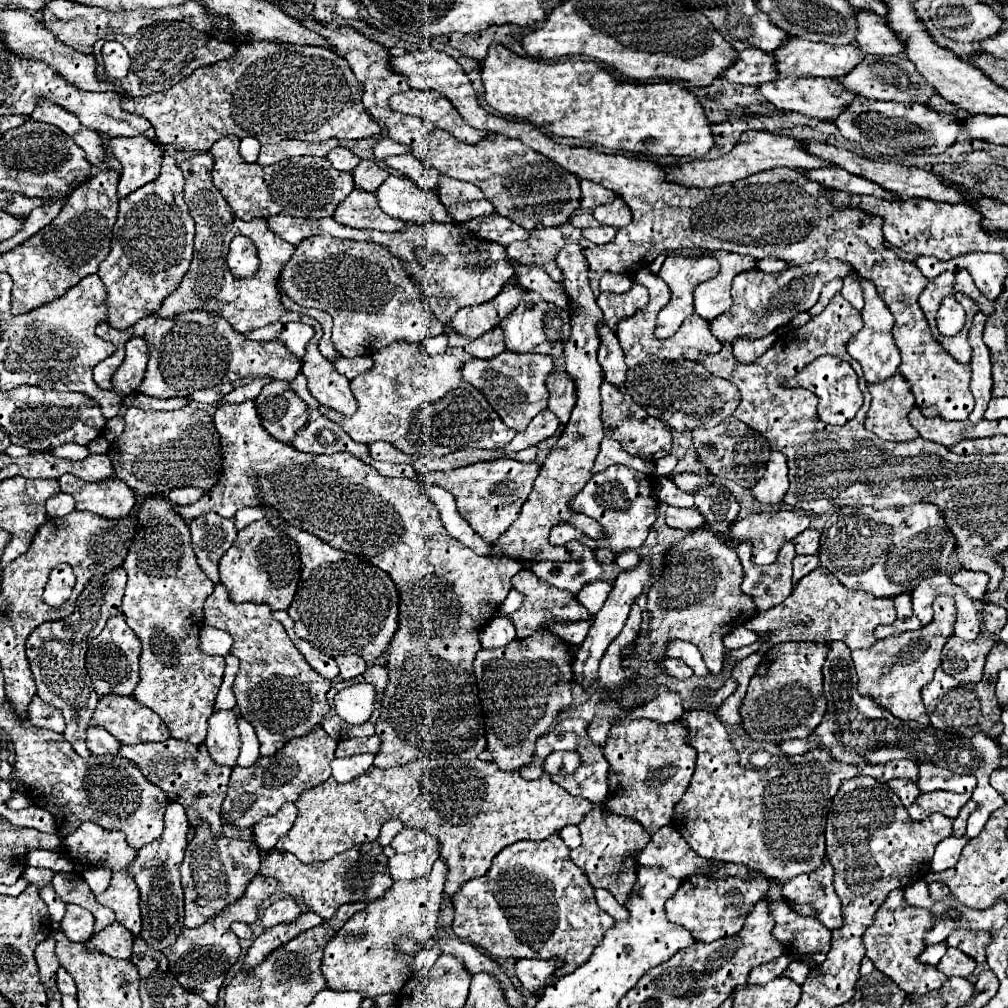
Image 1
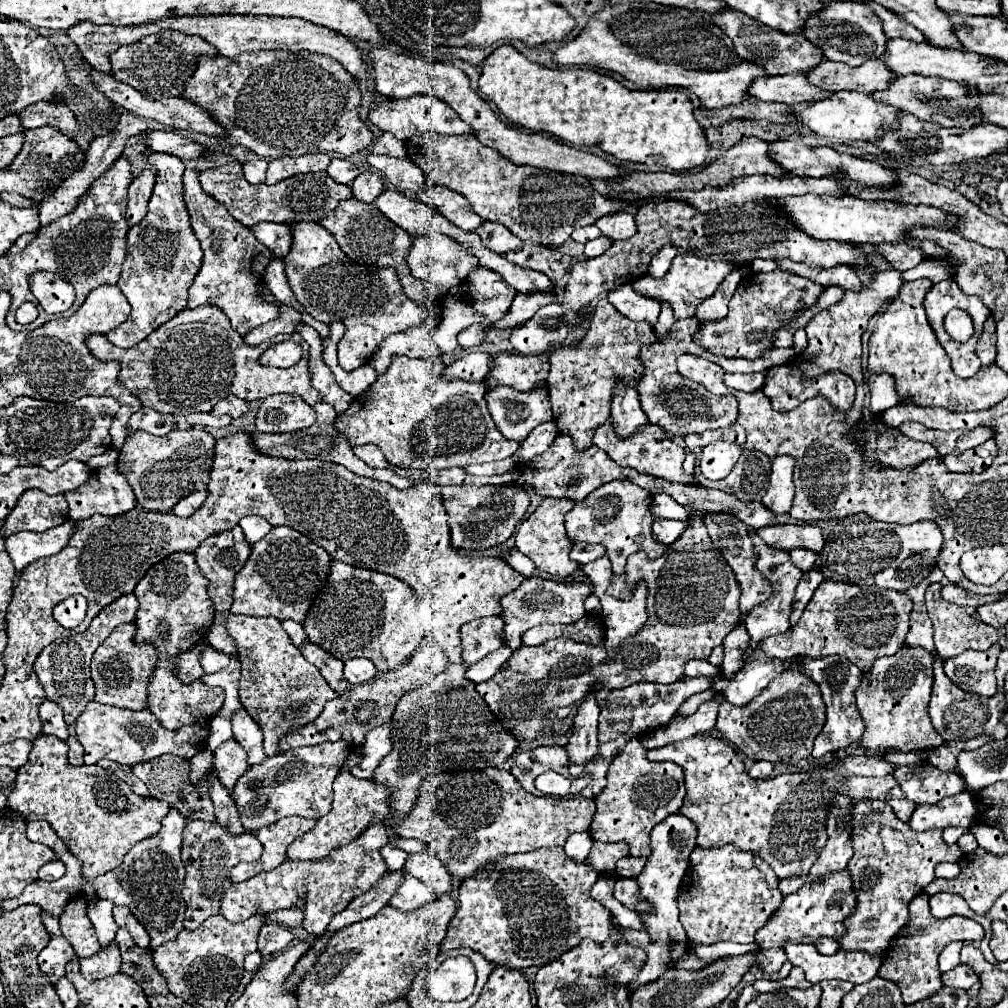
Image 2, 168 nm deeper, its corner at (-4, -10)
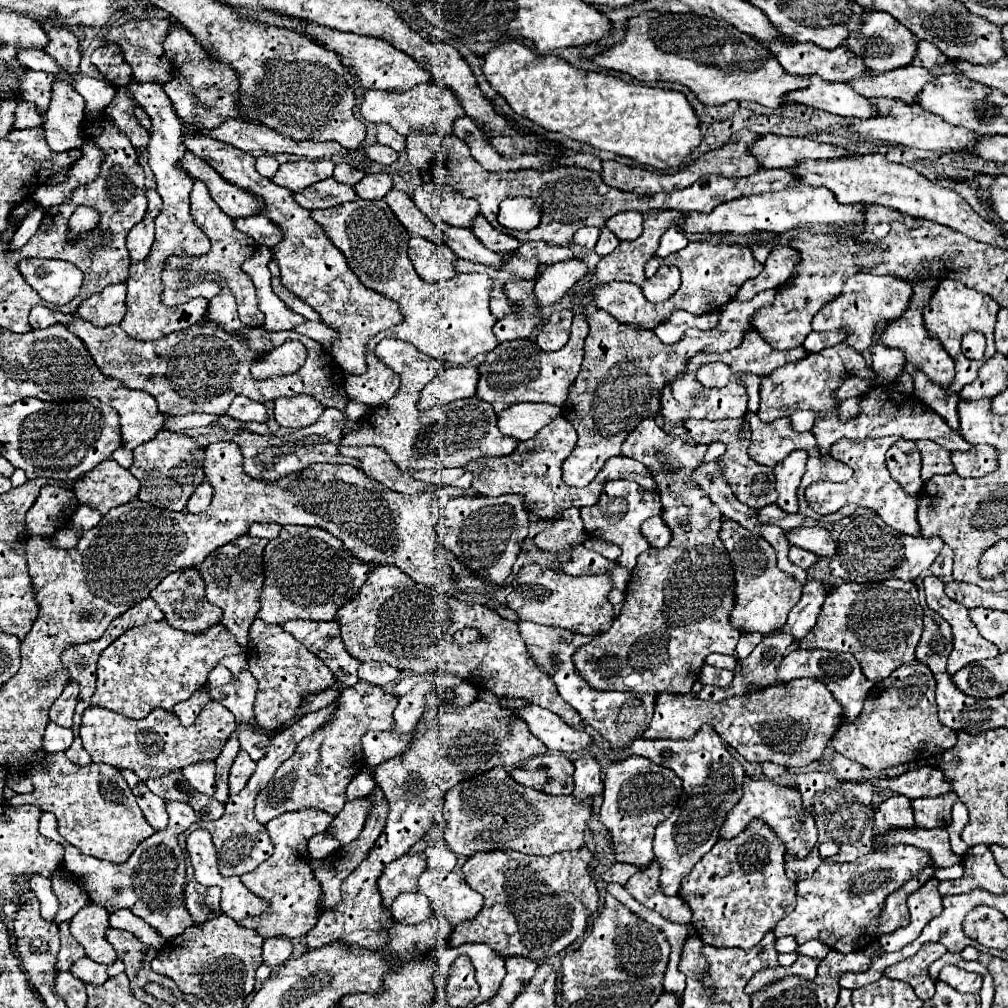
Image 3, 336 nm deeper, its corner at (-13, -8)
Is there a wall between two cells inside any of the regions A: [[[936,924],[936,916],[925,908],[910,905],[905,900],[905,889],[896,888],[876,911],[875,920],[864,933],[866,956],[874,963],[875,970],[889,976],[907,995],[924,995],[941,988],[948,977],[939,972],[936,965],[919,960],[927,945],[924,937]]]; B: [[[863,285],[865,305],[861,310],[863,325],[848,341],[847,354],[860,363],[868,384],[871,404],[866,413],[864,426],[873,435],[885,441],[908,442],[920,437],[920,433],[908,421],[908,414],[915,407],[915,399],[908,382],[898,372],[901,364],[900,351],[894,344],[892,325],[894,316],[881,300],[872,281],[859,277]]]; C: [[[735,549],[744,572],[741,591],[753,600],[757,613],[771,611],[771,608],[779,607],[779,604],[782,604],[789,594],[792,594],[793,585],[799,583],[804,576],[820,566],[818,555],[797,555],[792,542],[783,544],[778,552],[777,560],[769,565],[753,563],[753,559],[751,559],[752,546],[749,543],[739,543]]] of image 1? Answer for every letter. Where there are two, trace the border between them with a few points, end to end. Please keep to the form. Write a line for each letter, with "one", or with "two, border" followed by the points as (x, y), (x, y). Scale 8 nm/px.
A: one
B: two, border (897, 373), (882, 382), (870, 383), (868, 385)
C: two, border (796, 554), (792, 560), (791, 582), (793, 584)

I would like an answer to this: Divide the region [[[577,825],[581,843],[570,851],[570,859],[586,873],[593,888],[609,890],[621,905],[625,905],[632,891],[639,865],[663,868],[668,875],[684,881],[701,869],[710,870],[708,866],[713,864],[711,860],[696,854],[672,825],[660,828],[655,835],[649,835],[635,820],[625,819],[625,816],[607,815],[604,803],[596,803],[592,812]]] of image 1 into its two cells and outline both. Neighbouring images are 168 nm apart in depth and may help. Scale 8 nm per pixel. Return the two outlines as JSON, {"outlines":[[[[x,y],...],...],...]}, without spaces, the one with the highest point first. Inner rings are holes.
{"outlines":[[[[604,803],[595,804],[584,820],[577,824],[580,830],[580,846],[570,851],[570,859],[586,873],[588,881],[595,889],[609,890],[617,902],[625,905],[633,884],[636,882],[636,872],[639,866],[632,853],[648,845],[651,835],[641,828],[641,824],[625,816],[607,815]]],[[[672,825],[664,826],[651,835],[648,845],[632,853],[632,859],[641,866],[663,868],[665,873],[681,881],[701,869],[710,870],[708,866],[713,864],[696,854]]]]}

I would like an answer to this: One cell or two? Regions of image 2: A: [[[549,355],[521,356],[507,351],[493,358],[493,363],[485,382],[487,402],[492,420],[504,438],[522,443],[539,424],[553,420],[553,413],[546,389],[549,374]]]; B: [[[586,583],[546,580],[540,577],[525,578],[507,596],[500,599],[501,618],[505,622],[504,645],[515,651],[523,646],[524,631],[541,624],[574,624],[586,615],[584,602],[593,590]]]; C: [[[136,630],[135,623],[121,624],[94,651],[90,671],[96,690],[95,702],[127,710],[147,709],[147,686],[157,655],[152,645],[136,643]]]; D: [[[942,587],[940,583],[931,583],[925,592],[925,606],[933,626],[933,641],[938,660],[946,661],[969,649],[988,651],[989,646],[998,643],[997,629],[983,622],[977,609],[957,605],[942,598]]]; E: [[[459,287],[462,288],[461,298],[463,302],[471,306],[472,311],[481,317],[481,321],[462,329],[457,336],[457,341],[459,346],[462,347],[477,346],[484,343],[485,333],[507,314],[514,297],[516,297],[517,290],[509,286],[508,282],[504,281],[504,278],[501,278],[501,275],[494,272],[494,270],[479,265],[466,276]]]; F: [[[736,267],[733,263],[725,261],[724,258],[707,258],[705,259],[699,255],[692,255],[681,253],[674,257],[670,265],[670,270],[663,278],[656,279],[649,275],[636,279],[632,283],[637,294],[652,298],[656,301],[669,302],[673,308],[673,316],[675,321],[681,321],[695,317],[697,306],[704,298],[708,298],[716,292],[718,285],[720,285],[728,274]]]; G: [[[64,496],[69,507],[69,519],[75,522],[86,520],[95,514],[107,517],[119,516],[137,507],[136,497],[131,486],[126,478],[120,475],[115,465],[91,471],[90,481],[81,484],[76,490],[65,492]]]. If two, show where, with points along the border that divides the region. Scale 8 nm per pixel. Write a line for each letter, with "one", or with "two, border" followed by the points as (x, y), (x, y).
A: two, border (544, 386), (538, 385), (532, 389), (519, 390), (510, 385), (499, 384), (488, 388)
B: one
C: one
D: one
E: one
F: one
G: one

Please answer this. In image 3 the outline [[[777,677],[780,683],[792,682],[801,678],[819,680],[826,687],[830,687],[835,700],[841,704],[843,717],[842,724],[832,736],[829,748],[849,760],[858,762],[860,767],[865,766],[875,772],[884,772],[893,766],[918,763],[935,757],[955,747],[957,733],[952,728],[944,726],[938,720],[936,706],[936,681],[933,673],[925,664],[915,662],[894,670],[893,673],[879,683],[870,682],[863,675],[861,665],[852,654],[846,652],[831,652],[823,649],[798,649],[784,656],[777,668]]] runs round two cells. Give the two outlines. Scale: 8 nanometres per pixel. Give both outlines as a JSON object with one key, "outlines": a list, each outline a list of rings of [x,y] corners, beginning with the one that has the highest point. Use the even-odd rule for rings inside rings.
{"outlines":[[[[798,649],[784,656],[777,668],[777,677],[780,683],[792,682],[801,678],[819,680],[826,687],[830,687],[835,700],[841,704],[844,723],[852,723],[857,720],[863,709],[865,700],[871,692],[874,682],[867,680],[863,675],[861,665],[852,654],[846,652],[831,652],[823,649]]],[[[916,661],[874,683],[857,720],[842,722],[831,738],[829,748],[858,762],[860,767],[884,772],[893,766],[940,757],[956,743],[956,731],[938,720],[935,677],[925,664]]]]}

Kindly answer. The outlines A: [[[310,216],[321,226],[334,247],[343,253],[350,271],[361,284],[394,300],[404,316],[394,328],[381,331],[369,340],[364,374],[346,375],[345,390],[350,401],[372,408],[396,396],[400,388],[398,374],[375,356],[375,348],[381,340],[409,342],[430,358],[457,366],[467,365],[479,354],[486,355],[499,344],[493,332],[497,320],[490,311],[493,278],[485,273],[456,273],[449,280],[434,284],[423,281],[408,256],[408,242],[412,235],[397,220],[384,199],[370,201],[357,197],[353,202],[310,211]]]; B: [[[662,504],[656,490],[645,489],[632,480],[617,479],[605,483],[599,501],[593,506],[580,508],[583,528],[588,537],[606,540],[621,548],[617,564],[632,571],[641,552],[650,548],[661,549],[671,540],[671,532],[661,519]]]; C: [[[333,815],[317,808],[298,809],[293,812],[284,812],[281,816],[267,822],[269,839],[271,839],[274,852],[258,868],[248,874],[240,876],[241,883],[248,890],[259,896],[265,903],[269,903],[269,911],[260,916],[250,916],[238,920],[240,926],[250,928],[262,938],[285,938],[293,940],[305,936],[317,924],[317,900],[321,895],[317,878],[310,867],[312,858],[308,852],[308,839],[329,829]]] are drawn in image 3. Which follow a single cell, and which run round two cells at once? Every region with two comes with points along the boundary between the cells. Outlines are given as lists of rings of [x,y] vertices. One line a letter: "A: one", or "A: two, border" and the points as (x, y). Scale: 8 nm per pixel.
A: one
B: two, border (659, 515), (656, 514), (649, 517), (639, 529), (640, 534), (651, 547)
C: one

